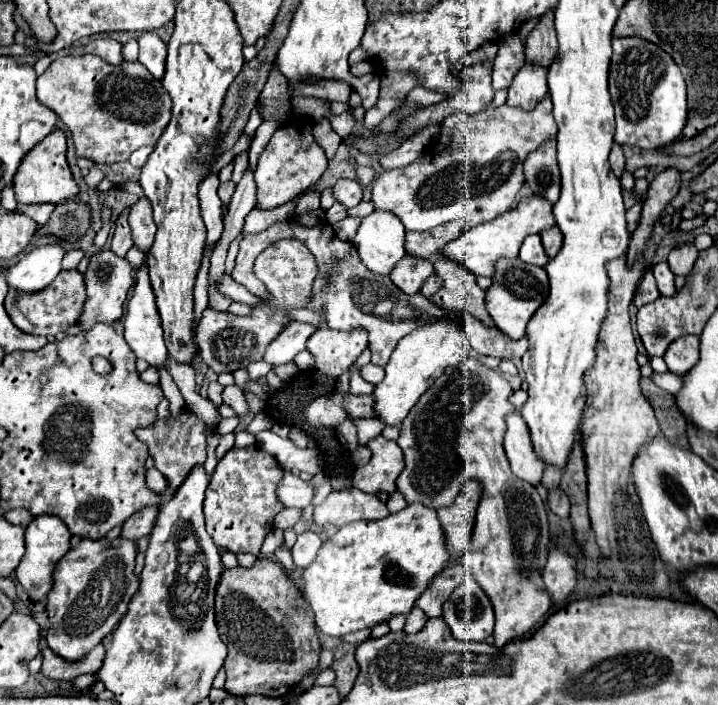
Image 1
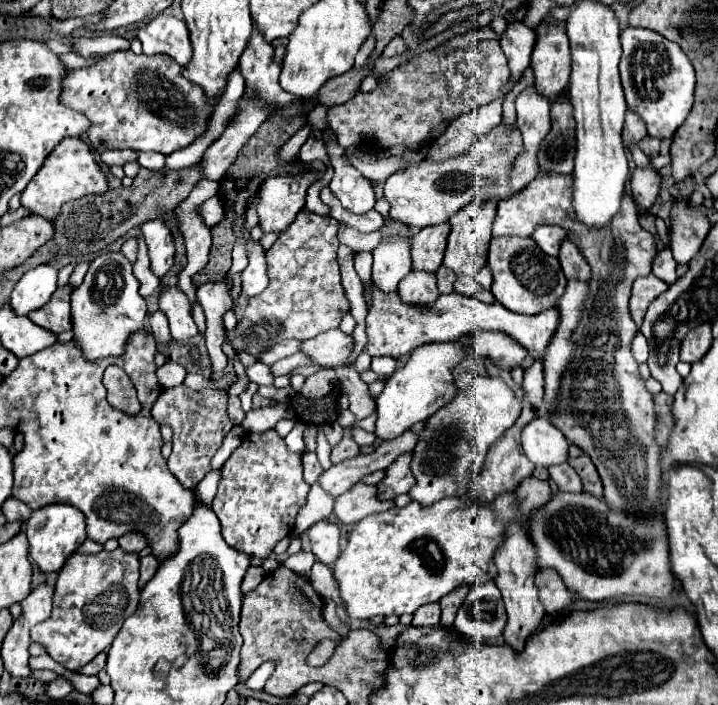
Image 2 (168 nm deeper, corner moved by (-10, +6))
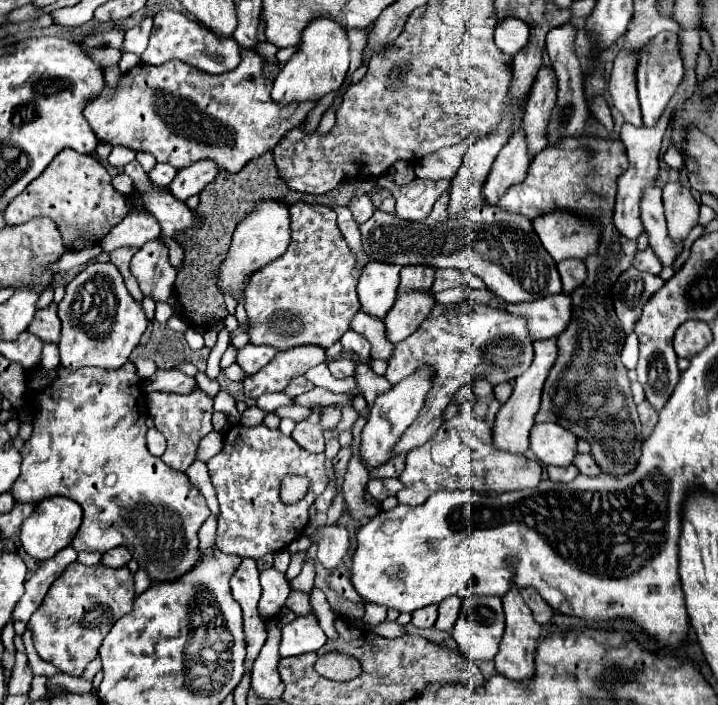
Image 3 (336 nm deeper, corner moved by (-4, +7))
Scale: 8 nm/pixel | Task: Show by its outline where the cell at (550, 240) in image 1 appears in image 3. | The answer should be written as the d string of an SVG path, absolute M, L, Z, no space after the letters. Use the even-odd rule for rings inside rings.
M564 259L558 263L558 273L562 277L564 293L572 293L586 279L586 267L580 259Z

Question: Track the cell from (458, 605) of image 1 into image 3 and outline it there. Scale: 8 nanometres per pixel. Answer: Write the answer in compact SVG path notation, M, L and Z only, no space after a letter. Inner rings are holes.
M484 595L484 597L468 597L462 603L460 615L456 619L456 625L452 629L452 637L460 645L460 649L472 659L494 659L498 651L498 643L504 633L504 611L500 597L496 595Z

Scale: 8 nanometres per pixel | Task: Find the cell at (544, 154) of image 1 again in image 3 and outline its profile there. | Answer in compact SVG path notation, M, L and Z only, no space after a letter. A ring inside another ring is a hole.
M566 23L566 25L552 29L546 37L546 51L550 55L552 67L558 77L558 101L556 101L556 107L552 109L552 115L548 121L548 133L546 133L550 147L556 147L562 139L580 137L584 133L584 125L590 115L590 109L588 109L588 105L584 101L584 93L582 93L582 69L580 69L578 57L574 53L574 35L576 35L574 25Z

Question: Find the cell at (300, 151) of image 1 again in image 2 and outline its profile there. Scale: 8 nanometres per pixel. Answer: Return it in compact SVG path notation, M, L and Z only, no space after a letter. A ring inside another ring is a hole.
M302 172L298 178L270 178L262 184L258 196L258 226L268 232L284 232L304 208L306 190L314 182L314 172Z

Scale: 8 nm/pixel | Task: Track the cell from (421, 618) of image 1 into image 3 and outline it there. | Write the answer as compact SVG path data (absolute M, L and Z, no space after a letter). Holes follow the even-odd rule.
M428 605L424 609L416 609L416 613L412 613L412 623L416 627L432 627L438 615L438 607L436 605Z

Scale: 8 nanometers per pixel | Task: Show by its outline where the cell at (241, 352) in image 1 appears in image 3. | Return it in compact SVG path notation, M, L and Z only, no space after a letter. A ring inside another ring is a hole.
M296 203L290 207L292 215L292 241L282 257L270 263L270 267L258 269L246 287L246 311L248 311L248 335L254 345L272 345L276 349L290 349L296 345L320 345L330 347L348 329L354 313L360 309L356 295L356 283L360 269L350 253L338 225L336 213L324 205Z

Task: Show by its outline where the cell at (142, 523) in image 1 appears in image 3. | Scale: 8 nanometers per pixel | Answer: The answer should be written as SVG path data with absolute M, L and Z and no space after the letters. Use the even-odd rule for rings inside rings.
M120 545L120 547L116 547L116 549L106 551L106 555L102 557L102 563L108 565L108 567L124 567L124 565L128 565L130 559L132 559L132 555L128 553L128 549L124 549L124 547Z

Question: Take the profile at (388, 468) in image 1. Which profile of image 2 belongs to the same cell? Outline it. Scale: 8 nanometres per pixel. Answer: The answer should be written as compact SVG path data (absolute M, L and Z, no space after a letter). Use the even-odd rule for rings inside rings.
M402 454L390 470L386 470L386 478L377 485L377 497L380 500L394 500L400 494L407 494L415 484L410 469L410 454Z

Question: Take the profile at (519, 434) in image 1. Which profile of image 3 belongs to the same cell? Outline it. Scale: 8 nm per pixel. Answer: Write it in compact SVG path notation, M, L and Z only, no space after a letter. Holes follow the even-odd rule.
M534 423L530 451L544 465L566 467L576 455L576 437L556 423Z

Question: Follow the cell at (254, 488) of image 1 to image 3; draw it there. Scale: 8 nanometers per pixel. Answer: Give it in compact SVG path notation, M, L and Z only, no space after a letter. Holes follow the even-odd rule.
M266 425L230 427L224 437L224 449L206 465L220 503L216 547L222 553L238 555L242 559L260 559L266 553L276 553L302 535L302 529L308 523L308 507L328 485L322 453L308 453L292 437L284 435L280 429L268 429ZM292 473L310 479L308 493L296 505L280 501L282 479Z

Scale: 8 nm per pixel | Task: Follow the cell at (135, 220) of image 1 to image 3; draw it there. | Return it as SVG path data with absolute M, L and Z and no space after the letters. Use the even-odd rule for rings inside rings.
M152 239L136 251L130 271L138 279L144 295L154 301L166 301L170 297L176 281L176 269L168 263L168 247L160 239Z

